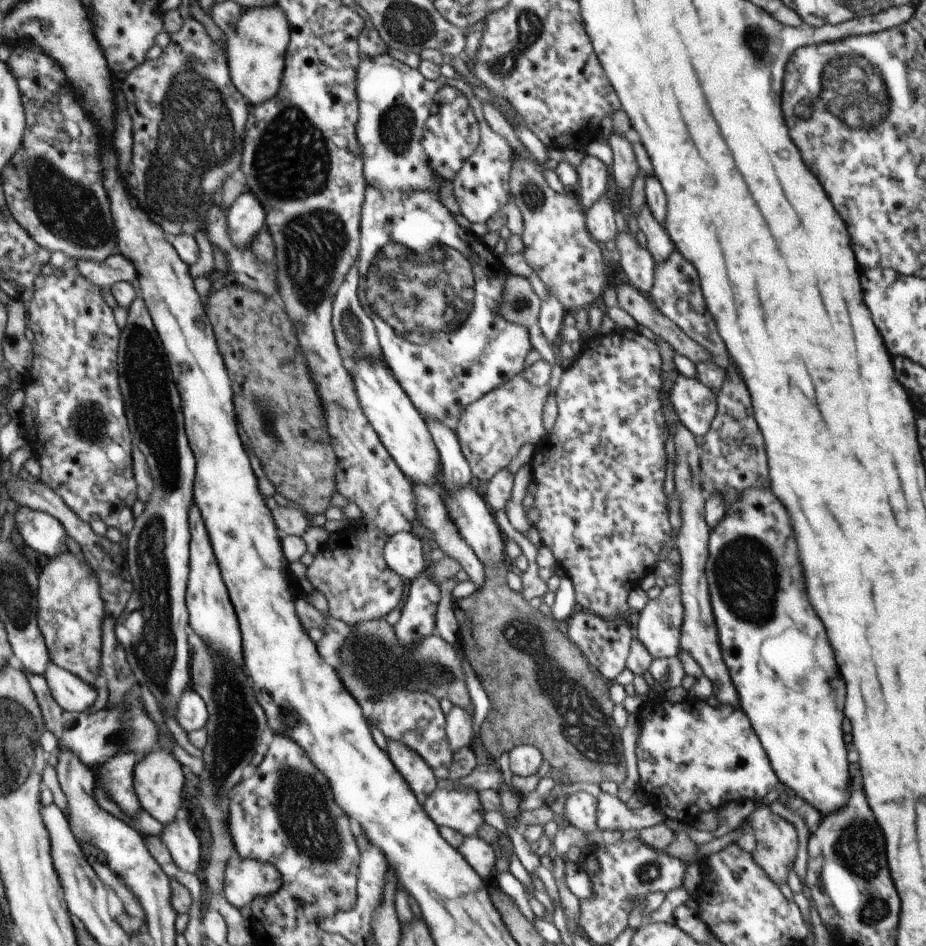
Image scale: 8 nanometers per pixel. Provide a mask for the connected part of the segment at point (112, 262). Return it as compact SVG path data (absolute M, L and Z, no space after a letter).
M122 254L111 255L104 262L96 260L76 260L64 259L64 265L76 266L78 271L86 280L90 280L92 285L112 287L116 282L125 281L138 290L138 272L136 266L132 266L130 260L126 260Z

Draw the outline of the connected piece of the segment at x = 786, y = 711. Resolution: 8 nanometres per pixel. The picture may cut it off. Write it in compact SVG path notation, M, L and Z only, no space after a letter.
M764 486L760 488L748 488L748 492L744 492L740 496L740 500L736 500L734 504L726 509L726 515L716 524L716 527L711 530L711 534L708 540L708 558L706 558L706 566L704 566L704 574L706 574L706 580L708 582L708 590L710 590L710 600L712 606L712 612L714 614L714 620L716 624L716 630L718 632L718 642L720 644L720 652L722 654L722 660L728 672L730 674L732 683L736 688L736 694L738 694L738 702L740 709L750 718L750 725L768 758L770 758L770 766L776 774L779 783L782 787L790 788L788 792L792 794L792 790L798 794L798 798L802 798L804 802L808 802L812 808L816 808L816 812L820 812L820 818L826 818L826 816L832 816L832 812L840 810L846 802L848 802L848 796L850 796L850 764L846 760L846 744L844 744L844 732L842 732L842 720L844 720L844 698L846 698L846 686L844 686L844 680L840 676L840 670L838 670L838 664L834 660L834 650L826 638L826 628L824 624L820 622L818 614L814 612L812 604L808 602L808 596L806 596L806 584L804 584L804 572L802 572L802 564L800 564L800 558L798 558L798 544L796 544L796 536L792 532L792 526L790 526L790 516L788 516L788 510L784 508L784 504L780 504L780 500Z

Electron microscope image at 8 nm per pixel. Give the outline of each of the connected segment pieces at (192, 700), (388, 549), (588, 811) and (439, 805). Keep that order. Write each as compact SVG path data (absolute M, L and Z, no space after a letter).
M186 690L176 706L178 724L188 733L205 728L209 719L203 698L193 690Z
M410 532L392 534L384 546L386 566L407 580L416 579L426 567L423 543L422 538Z
M576 792L566 798L564 814L571 826L581 832L590 833L598 829L597 824L598 800L588 792Z
M453 787L434 790L422 804L428 817L437 826L448 826L466 837L478 836L486 810L478 794L471 789Z

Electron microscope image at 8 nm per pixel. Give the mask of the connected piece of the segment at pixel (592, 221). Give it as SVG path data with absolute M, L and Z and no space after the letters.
M599 199L585 212L586 228L592 239L606 243L617 236L615 210L606 199Z

